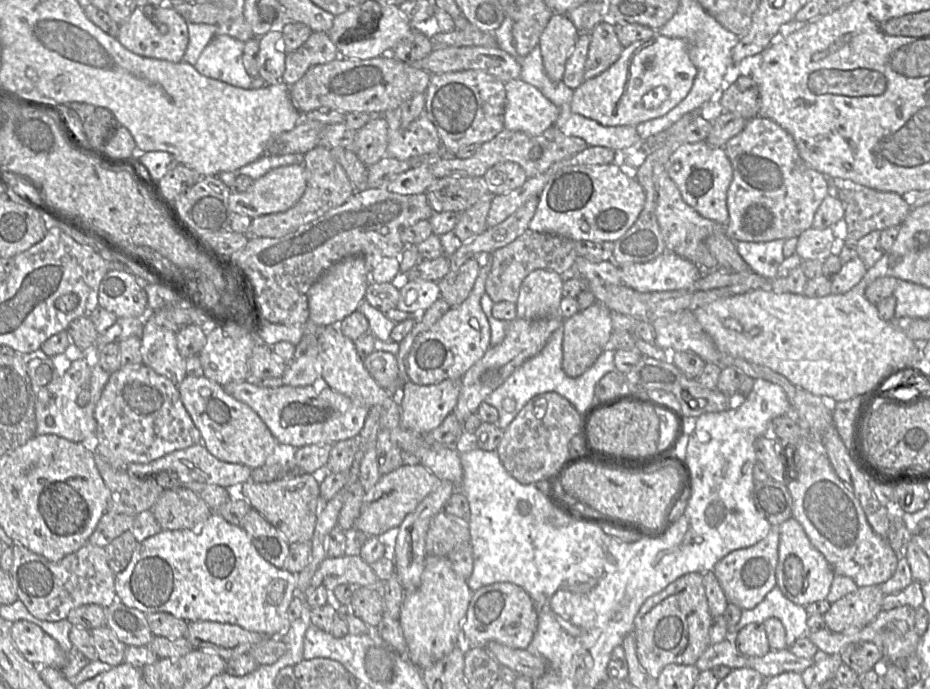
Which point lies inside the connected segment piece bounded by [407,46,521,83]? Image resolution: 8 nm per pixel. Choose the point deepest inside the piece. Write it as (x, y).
(494, 61)

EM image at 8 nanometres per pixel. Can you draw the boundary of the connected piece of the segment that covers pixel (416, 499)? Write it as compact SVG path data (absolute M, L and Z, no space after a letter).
M405 462L396 470L381 475L375 486L365 493L355 528L368 537L380 536L386 531L399 527L406 516L438 485L439 479L419 462Z

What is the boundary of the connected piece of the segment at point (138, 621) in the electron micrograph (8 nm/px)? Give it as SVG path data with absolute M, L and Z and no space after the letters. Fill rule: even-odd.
M116 600L105 608L107 618L106 626L109 627L127 647L148 646L154 635L147 620L147 614L135 608L124 605Z

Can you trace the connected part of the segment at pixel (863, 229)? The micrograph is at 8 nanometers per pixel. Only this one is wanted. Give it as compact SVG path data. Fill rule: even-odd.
M857 187L853 198L845 205L844 218L847 223L846 242L857 243L872 231L882 231L899 227L911 211L911 206L903 196L890 191L878 191L867 187Z

